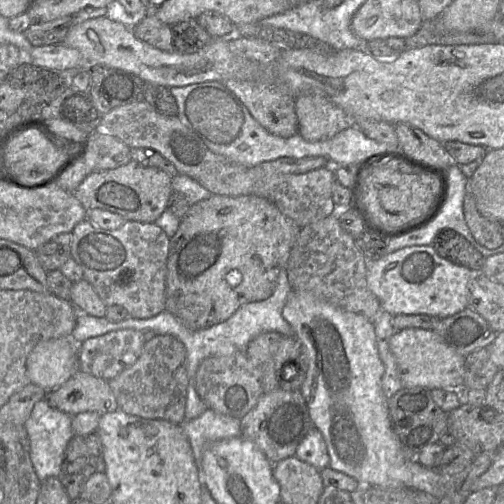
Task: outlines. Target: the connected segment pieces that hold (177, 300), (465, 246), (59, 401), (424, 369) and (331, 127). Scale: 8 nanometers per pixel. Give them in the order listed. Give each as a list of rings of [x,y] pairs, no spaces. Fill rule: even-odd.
[[[252,194],[242,196],[211,195],[191,205],[181,219],[176,233],[170,238],[167,257],[166,304],[165,310],[173,314],[188,330],[198,331],[229,319],[241,306],[268,299],[274,292],[282,269],[286,268],[290,252],[299,236],[301,228],[285,216],[271,201]]]
[[[451,229],[437,233],[431,246],[439,256],[454,264],[481,273],[485,257],[462,235]]]
[[[80,369],[58,388],[46,391],[44,399],[50,407],[70,416],[83,412],[106,414],[118,410],[108,381]]]
[[[417,328],[395,330],[389,345],[403,388],[463,390],[466,356],[458,354],[434,331]]]
[[[316,93],[295,97],[295,112],[298,134],[308,142],[330,139],[353,125],[342,108]]]

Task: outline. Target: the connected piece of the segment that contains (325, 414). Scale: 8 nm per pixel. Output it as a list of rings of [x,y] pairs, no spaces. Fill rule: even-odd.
[[[291,291],[282,316],[294,330],[295,338],[308,360],[306,378],[300,391],[310,418],[325,442],[329,456],[328,467],[372,487],[404,487],[400,483],[401,466],[411,458],[407,458],[402,451],[399,439],[390,426],[389,398],[385,397],[382,390],[384,365],[379,357],[373,323],[361,314],[345,311],[312,294],[295,291]]]

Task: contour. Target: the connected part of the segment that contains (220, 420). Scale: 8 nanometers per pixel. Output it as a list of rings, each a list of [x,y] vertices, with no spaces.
[[[207,409],[199,417],[185,420],[181,424],[191,445],[198,468],[204,451],[211,443],[242,436],[240,422],[241,419]]]

